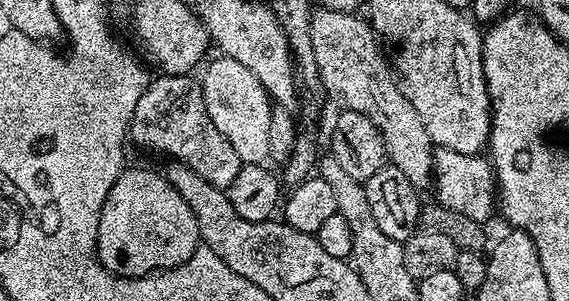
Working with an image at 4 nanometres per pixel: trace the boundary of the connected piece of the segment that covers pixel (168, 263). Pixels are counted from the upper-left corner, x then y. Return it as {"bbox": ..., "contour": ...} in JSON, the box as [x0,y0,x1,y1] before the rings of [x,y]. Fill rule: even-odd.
{"bbox":[96,168,201,278],"contour":[[[125,168],[114,180],[114,188],[106,196],[106,204],[100,213],[98,220],[98,232],[96,233],[96,255],[100,257],[100,263],[109,272],[120,278],[146,278],[149,274],[161,270],[172,270],[175,266],[181,266],[201,245],[198,232],[198,220],[194,220],[194,212],[182,196],[169,184],[159,169],[157,170],[132,170]]]}

